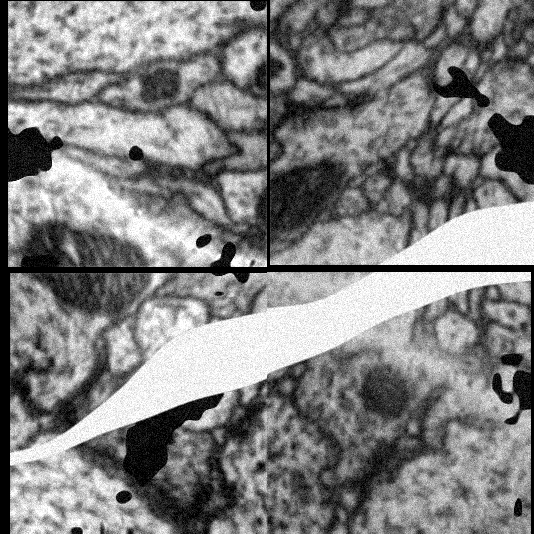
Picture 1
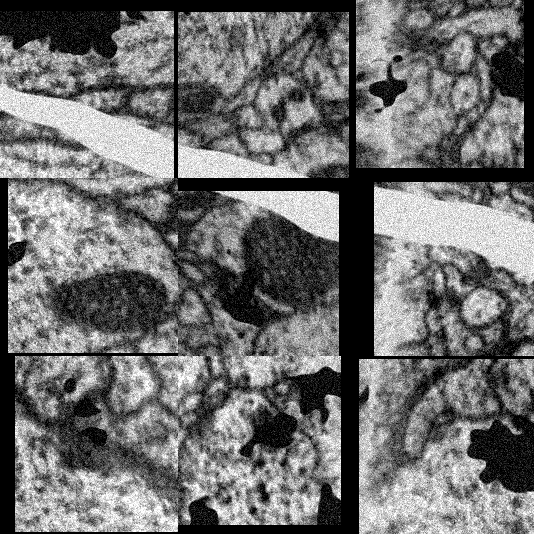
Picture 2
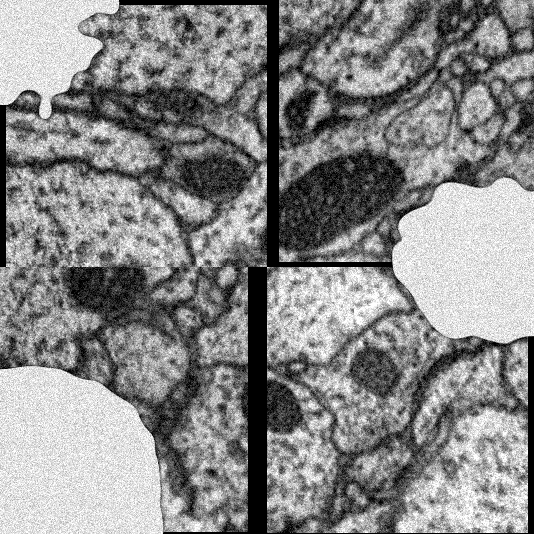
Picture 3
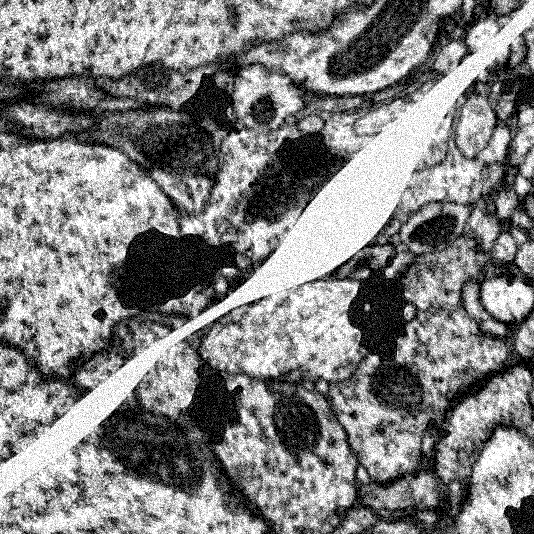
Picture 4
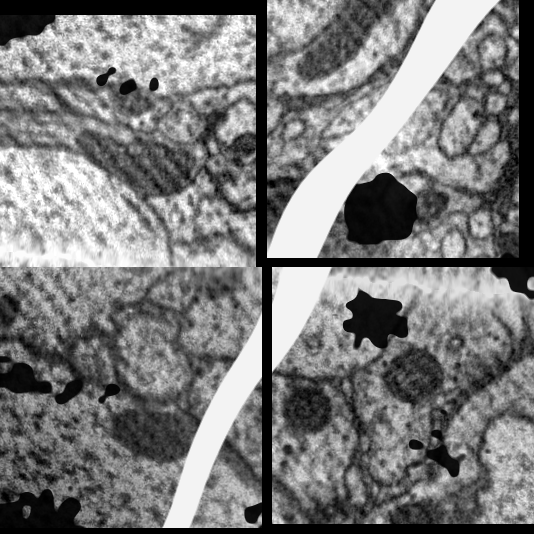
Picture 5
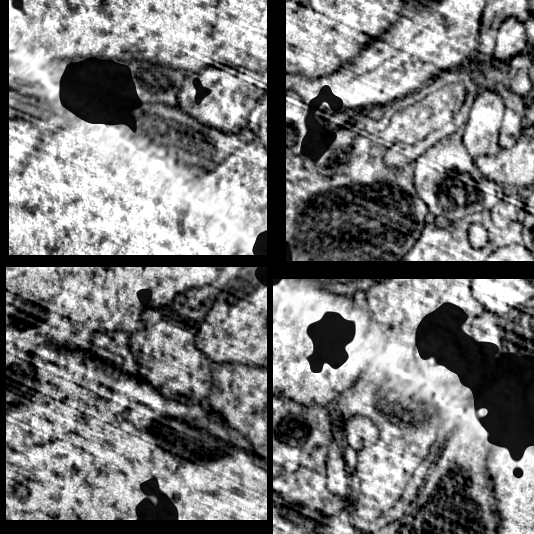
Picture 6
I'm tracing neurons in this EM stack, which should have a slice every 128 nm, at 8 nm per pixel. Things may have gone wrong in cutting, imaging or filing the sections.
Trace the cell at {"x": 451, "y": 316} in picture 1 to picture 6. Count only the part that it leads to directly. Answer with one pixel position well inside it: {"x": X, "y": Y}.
{"x": 500, "y": 287}

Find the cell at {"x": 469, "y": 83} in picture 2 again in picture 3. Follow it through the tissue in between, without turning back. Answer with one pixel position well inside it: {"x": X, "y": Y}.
{"x": 488, "y": 134}

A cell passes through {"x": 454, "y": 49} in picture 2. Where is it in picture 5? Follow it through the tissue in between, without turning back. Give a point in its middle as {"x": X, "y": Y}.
{"x": 459, "y": 131}

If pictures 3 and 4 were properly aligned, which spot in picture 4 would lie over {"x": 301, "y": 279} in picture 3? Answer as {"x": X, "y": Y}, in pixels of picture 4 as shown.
{"x": 318, "y": 292}

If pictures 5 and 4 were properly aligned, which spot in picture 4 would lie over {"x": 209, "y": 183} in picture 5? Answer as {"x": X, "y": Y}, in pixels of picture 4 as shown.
{"x": 228, "y": 159}

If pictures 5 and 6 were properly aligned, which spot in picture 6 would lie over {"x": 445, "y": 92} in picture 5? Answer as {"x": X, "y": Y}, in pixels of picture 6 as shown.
{"x": 463, "y": 80}

